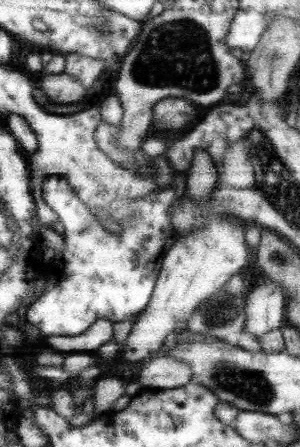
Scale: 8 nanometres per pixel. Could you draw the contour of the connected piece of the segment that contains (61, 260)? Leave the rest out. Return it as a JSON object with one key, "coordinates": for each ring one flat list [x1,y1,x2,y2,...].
{"coordinates":[[176,176,175,181,166,190,134,201,134,204,130,206,133,223,128,227,122,227,120,234,111,234,105,230,66,180,48,178,43,183,43,198,59,216,59,221,64,225,65,231,63,234,65,250,61,255,56,256,45,269,48,284,43,294,28,307,25,316,28,322,43,333,43,338,53,335,74,337,84,333,97,319,108,319,116,323,132,315,138,315,144,307,147,307,152,300,155,285,162,272,162,259,174,243,175,230,171,225,172,207,186,193,186,176]]}

